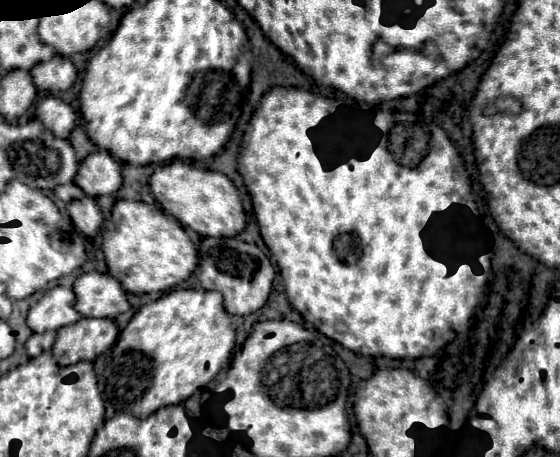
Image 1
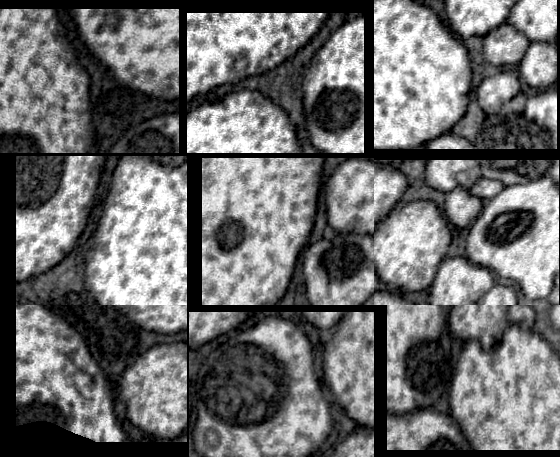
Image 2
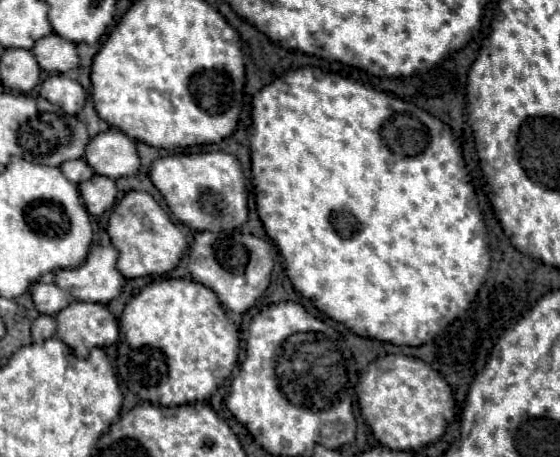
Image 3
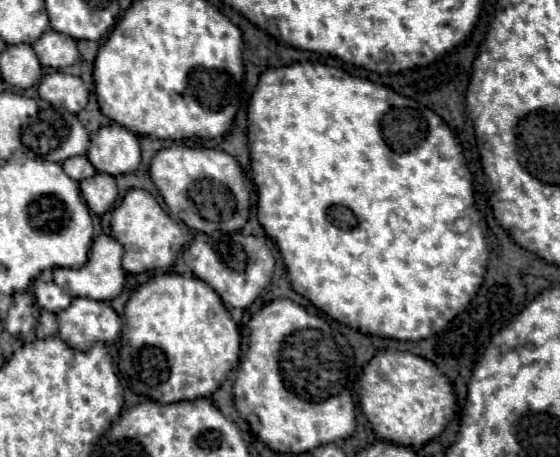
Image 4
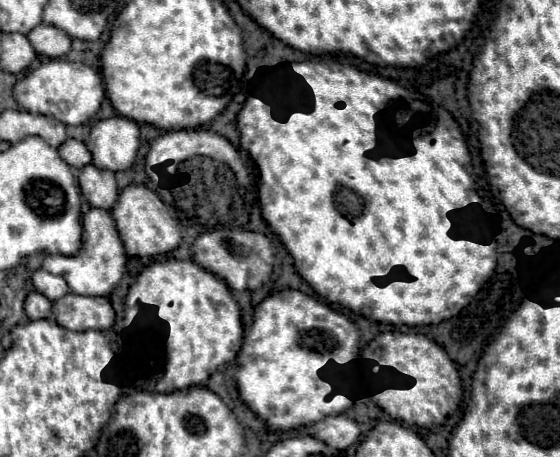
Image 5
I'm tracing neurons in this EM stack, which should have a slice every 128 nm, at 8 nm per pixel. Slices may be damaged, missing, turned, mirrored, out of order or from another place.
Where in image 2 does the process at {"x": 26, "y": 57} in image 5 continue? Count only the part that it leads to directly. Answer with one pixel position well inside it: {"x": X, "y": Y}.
{"x": 541, "y": 64}

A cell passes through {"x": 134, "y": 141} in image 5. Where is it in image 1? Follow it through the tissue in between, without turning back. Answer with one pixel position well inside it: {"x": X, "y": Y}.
{"x": 99, "y": 175}

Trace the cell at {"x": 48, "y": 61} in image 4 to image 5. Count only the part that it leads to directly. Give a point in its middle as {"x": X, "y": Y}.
{"x": 48, "y": 40}

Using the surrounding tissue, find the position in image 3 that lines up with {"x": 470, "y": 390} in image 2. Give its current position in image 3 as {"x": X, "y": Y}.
{"x": 97, "y": 393}

